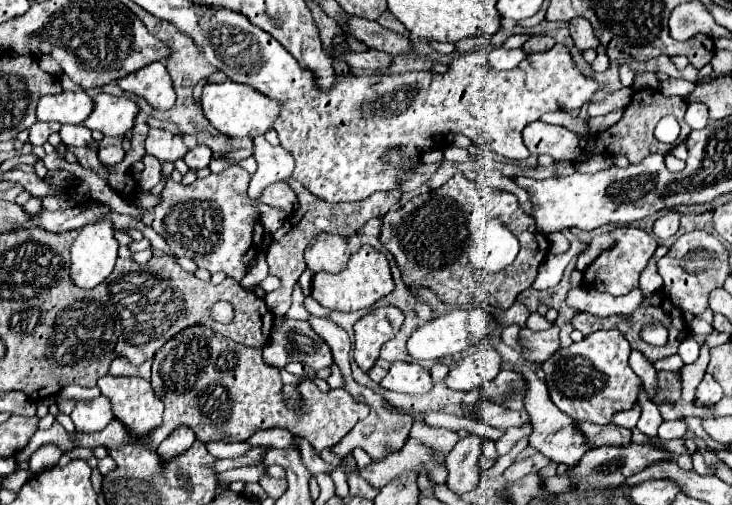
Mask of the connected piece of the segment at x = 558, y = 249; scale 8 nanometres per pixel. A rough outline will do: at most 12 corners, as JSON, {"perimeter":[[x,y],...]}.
{"perimeter":[[561,232],[549,238],[549,252],[561,254],[569,250],[569,240]]}

